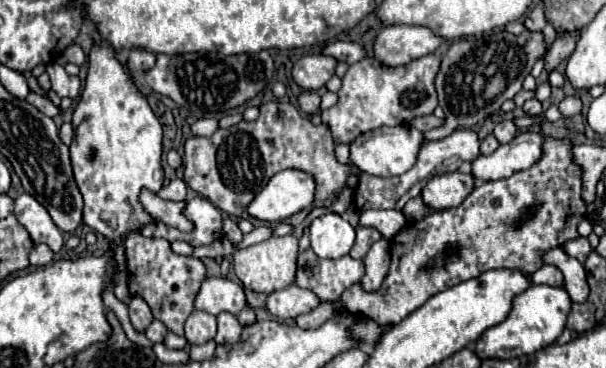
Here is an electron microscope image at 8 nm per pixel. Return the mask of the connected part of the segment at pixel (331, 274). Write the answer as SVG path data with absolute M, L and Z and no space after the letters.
M307 230L299 239L299 264L295 284L313 290L321 300L335 302L341 294L363 278L363 260L343 256L339 260L321 260L309 246Z

